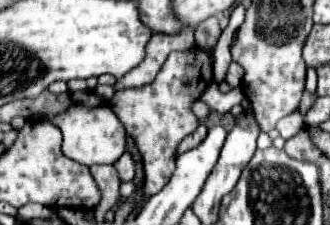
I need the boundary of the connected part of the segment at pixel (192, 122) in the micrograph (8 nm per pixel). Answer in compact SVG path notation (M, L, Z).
M194 46L184 52L172 52L164 62L156 80L144 88L118 90L112 96L112 110L126 126L126 132L132 136L144 166L144 186L142 186L142 202L146 202L152 194L168 184L172 170L176 168L176 148L198 128L198 120L192 112L192 104L200 98L202 90L214 80L212 74L212 58L210 54Z

